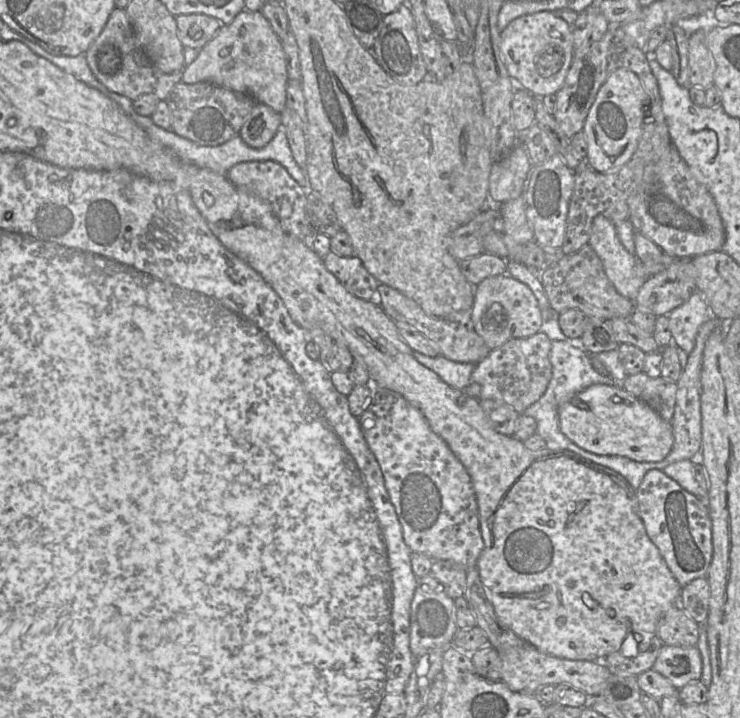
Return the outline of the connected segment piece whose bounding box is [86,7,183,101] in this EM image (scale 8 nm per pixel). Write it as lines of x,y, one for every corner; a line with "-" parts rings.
116,7
112,11
104,29
86,51
86,59
92,73
104,86
133,101
144,94
155,94
165,100
171,89
182,81
182,70
166,74
153,66
140,46
124,8

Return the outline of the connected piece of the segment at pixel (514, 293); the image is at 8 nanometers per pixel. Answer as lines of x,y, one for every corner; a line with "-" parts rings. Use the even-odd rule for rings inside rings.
507,274
488,277
474,287
471,320
474,330
491,350
510,339
532,336
542,327
542,314
536,297
527,285

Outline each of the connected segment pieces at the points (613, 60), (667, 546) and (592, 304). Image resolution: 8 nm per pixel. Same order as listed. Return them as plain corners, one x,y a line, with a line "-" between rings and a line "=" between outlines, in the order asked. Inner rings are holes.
610,26
605,35
593,43
583,57
573,56
565,81
556,93
557,105
553,115
566,137
571,139
576,133
582,131
599,88
618,68
626,68
634,72
649,95
650,102
659,102
659,87
649,66
649,59
654,58
653,54
639,49
635,41
625,34
621,26
=
659,469
645,474
636,496
646,533
681,587
696,578
706,577
713,555
708,507
=
589,244
575,253
564,255
558,262
536,274
539,274
551,308
557,313
576,308
587,317
609,320
630,318
634,311
633,301
617,292
608,279
600,258

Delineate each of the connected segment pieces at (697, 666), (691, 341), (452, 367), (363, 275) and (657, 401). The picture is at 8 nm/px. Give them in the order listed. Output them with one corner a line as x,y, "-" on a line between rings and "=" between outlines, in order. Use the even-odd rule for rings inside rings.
664,644
653,670
666,677
678,690
701,680
702,657
697,646
680,647
=
698,290
668,316
674,342
688,354
695,346
700,326
710,318
716,317
707,304
705,295
=
413,351
413,356
452,388
465,390
471,383
471,374
475,368
473,363
455,362
441,355
430,357
417,351
=
330,251
323,257
323,262
350,293
364,300
376,299
380,283
365,269
359,257
341,256
=
642,371
627,375
622,382
622,388
647,403
663,420
671,423
676,403
677,382
662,376
652,378

